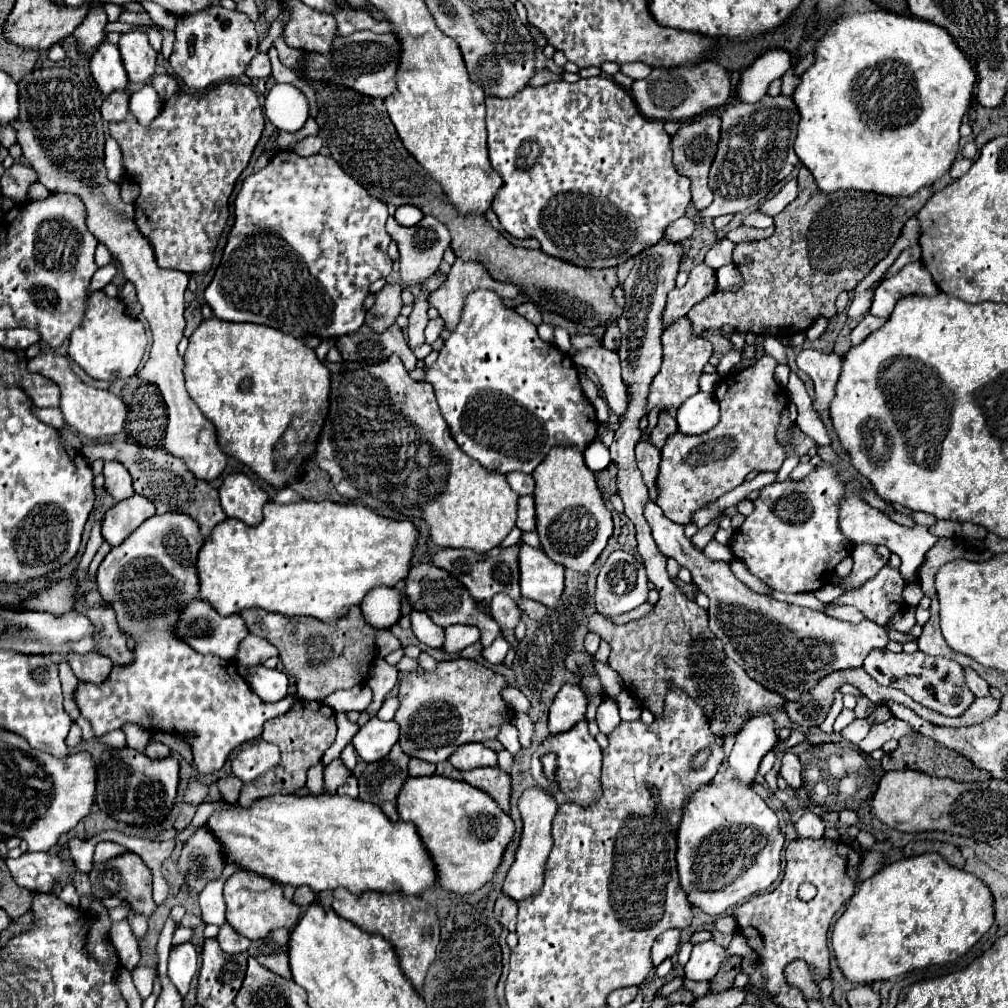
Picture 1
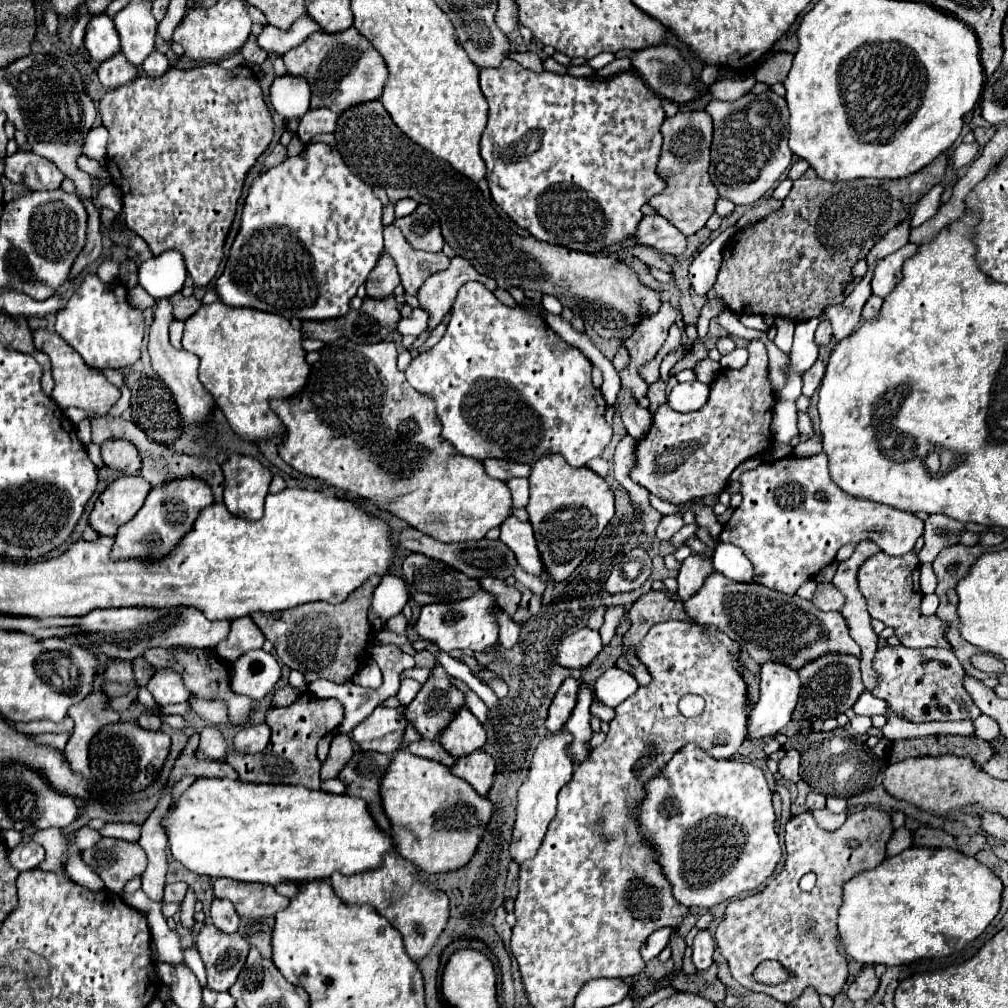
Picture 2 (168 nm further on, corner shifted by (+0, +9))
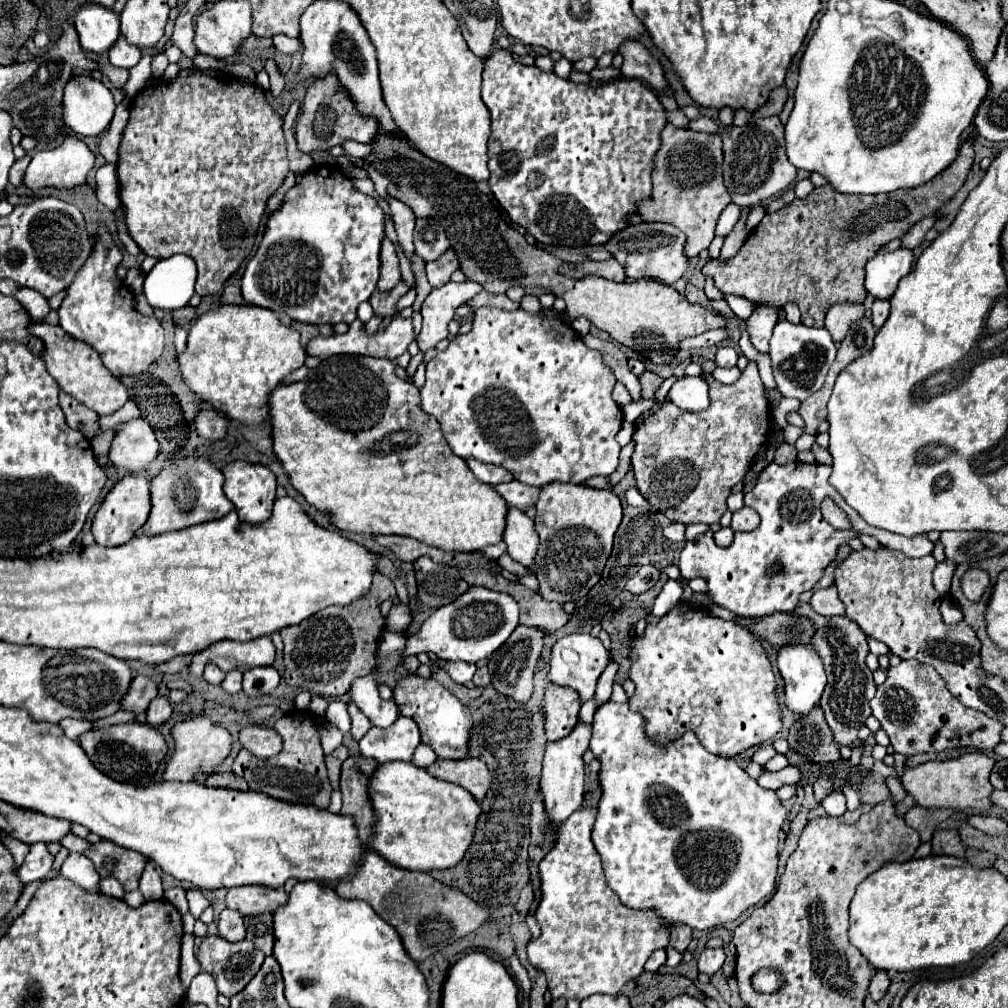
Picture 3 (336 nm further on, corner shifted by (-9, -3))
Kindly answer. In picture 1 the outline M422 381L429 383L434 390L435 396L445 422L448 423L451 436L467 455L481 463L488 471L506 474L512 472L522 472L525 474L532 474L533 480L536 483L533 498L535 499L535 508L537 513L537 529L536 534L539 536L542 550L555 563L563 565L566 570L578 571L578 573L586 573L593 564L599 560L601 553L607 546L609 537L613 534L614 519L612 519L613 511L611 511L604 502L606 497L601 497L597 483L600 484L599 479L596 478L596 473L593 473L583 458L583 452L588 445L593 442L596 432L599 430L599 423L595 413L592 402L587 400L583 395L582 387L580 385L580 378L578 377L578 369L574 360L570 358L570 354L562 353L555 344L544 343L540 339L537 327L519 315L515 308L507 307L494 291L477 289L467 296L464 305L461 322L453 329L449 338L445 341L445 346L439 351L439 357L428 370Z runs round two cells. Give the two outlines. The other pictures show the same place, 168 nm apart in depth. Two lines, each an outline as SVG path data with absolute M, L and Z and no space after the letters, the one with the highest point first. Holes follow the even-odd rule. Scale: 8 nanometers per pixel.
M477 289L467 296L461 322L422 381L433 387L442 417L459 448L488 471L533 474L552 447L568 444L584 451L599 430L594 406L583 395L578 369L570 354L562 353L555 344L544 343L537 327L515 308L505 306L494 291Z
M556 445L532 474L536 483L532 496L537 513L536 534L542 550L555 563L578 573L586 573L596 564L614 530L613 511L606 506L606 497L601 497L597 489L600 481L585 465L583 452L574 445Z

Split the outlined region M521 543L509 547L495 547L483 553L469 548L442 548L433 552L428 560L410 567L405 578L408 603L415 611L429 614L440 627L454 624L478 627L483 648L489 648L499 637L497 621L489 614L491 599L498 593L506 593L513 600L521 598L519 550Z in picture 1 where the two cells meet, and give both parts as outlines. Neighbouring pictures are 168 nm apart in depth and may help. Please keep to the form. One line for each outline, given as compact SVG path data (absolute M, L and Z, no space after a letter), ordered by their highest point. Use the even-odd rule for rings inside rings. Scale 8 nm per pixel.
M521 543L509 547L495 547L483 553L477 553L469 548L442 548L439 553L433 552L428 559L436 567L441 567L453 577L461 581L469 590L473 600L484 609L488 609L491 599L498 593L506 593L513 600L521 598L519 550Z
M429 560L419 564L413 564L405 580L405 593L408 603L415 611L429 614L429 617L440 627L447 627L454 624L470 625L478 627L480 642L483 648L489 648L495 638L499 637L500 628L497 621L489 614L489 609L484 609L473 600L473 596L465 585L453 577L445 569L436 567Z

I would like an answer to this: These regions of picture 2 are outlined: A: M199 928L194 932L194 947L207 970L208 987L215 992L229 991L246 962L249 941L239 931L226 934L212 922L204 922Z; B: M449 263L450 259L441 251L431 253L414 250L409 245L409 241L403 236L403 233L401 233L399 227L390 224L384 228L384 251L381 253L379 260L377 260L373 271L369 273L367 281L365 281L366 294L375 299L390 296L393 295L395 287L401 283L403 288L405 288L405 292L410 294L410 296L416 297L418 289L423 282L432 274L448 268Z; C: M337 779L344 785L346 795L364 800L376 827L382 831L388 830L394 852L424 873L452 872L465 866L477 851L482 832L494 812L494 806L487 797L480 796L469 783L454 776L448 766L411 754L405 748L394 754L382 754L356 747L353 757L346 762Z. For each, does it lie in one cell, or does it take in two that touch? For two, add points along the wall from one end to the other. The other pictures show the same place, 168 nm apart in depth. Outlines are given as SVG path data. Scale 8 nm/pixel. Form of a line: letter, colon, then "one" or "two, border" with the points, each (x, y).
A: one
B: two, border (384, 251), (392, 259), (401, 282)
C: two, border (392, 754), (388, 766), (380, 777), (379, 783), (380, 804), (389, 822), (388, 829)

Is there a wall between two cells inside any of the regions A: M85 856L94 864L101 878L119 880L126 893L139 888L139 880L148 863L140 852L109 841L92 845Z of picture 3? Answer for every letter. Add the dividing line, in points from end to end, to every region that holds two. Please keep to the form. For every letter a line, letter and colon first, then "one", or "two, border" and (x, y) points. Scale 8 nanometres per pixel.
A: one

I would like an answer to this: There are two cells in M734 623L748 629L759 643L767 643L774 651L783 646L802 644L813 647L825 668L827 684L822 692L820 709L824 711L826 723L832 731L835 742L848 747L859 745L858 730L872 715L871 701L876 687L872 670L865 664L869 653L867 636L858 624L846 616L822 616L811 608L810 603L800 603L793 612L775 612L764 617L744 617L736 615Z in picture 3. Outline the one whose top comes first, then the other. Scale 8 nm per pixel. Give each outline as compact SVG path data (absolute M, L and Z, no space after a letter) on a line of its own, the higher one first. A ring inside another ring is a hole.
M800 603L793 613L809 619L817 627L813 648L818 653L827 676L827 684L818 705L824 711L826 723L832 731L835 742L848 747L861 746L858 730L872 715L871 701L877 687L872 679L872 670L864 662L869 653L866 634L850 618L846 616L822 616L811 608L810 603Z
M778 611L760 618L736 615L733 622L748 629L759 643L767 643L774 651L793 644L813 647L817 631L809 619L793 612Z

